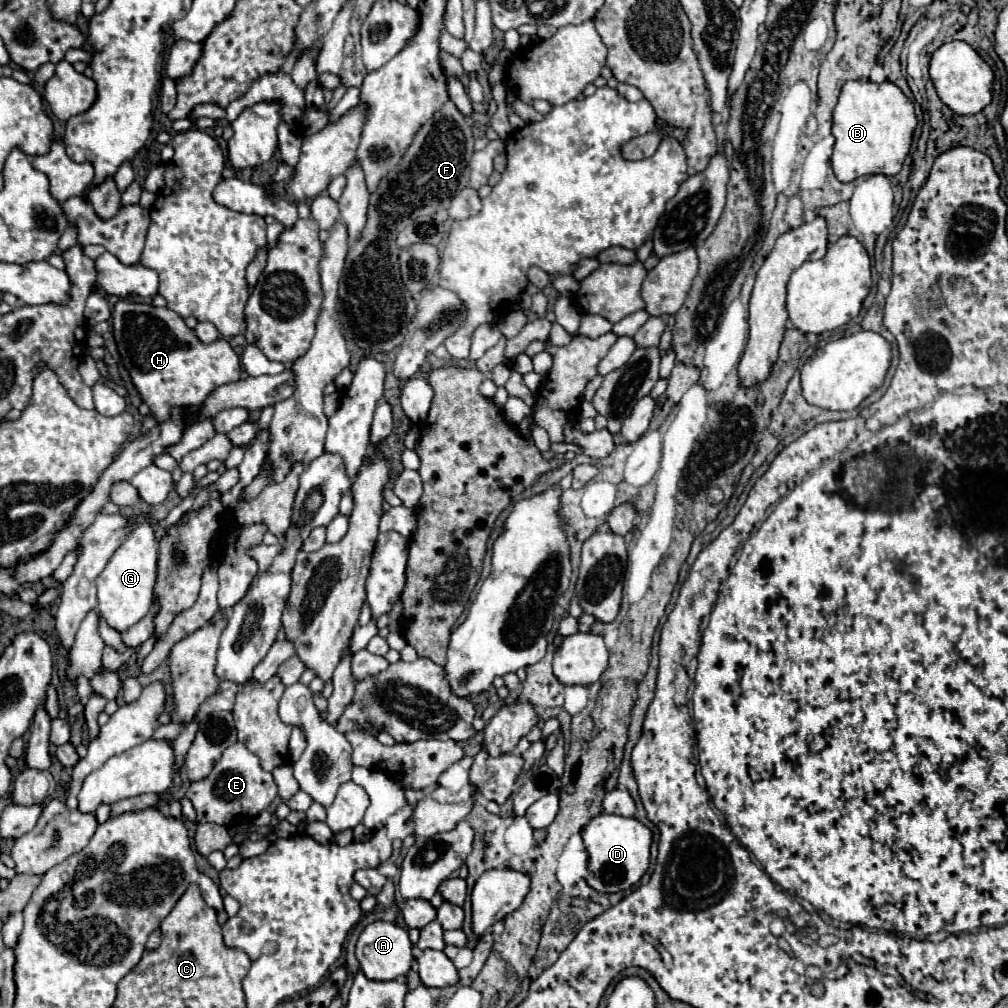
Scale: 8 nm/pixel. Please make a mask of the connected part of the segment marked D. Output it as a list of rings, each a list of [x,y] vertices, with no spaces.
[[[599,814],[583,828],[583,846],[589,856],[587,884],[597,892],[625,892],[635,886],[649,868],[649,848],[653,832],[637,818],[625,818],[617,814]]]

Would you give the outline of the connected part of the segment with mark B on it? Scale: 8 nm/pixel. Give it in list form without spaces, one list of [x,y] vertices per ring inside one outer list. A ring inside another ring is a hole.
[[[849,80],[841,88],[839,102],[833,110],[833,136],[835,136],[835,146],[833,146],[833,172],[841,182],[851,182],[859,176],[865,174],[885,174],[885,176],[895,176],[901,166],[905,156],[909,154],[911,148],[911,136],[917,126],[913,102],[901,92],[901,88],[889,80],[875,84],[869,80]]]

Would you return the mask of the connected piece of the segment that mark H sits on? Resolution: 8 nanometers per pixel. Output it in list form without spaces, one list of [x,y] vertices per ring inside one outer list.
[[[117,300],[113,306],[113,332],[123,364],[129,370],[141,400],[149,404],[157,422],[167,420],[173,406],[183,406],[191,412],[193,424],[183,432],[181,442],[171,446],[167,454],[181,460],[187,452],[213,438],[213,422],[195,422],[195,412],[217,386],[237,382],[241,376],[241,360],[229,342],[219,338],[213,344],[201,344],[195,332],[185,326],[185,320],[177,312],[169,308],[153,308],[151,304],[129,304],[127,300]]]

